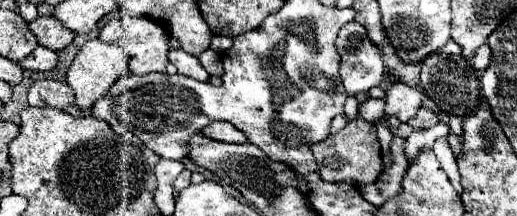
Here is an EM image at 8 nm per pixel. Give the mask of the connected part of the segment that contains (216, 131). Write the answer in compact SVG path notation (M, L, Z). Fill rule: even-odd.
M214 121L212 125L204 127L202 133L214 141L224 141L224 143L246 143L248 141L240 129L232 127L226 121Z

